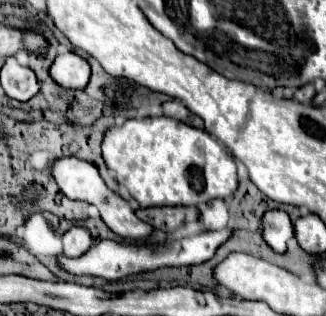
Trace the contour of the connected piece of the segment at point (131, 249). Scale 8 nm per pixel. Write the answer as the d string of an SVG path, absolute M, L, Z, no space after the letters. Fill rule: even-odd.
M230 229L204 231L204 233L198 233L194 237L180 239L172 247L164 247L164 245L158 245L158 247L154 247L154 245L124 245L124 243L116 243L116 241L102 241L78 259L58 255L58 263L60 263L60 267L64 267L66 271L70 271L74 275L94 275L94 277L102 277L102 279L108 279L108 281L118 281L118 279L124 279L126 275L140 273L140 271L152 271L152 269L158 269L158 267L184 267L184 265L196 265L196 263L208 261L208 259L212 259L214 251L230 235L232 235Z

